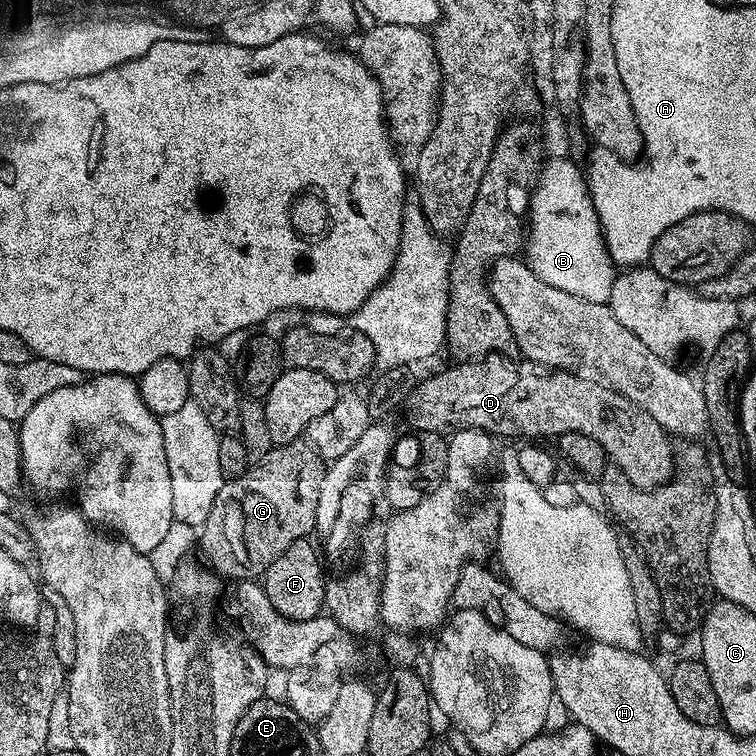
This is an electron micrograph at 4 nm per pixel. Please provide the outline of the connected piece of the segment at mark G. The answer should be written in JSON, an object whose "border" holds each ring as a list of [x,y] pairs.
{"border":[[[297,442],[295,444],[282,444],[271,448],[266,454],[266,458],[255,461],[247,471],[244,471],[242,474],[243,480],[225,479],[221,489],[218,490],[217,497],[214,498],[213,506],[211,506],[204,524],[198,528],[198,534],[200,534],[200,552],[208,559],[205,560],[207,567],[211,568],[212,571],[221,578],[233,576],[233,581],[236,582],[241,580],[256,580],[257,578],[263,577],[266,569],[268,569],[289,546],[294,542],[305,539],[305,537],[309,535],[307,532],[309,531],[309,533],[311,533],[313,529],[315,529],[315,508],[318,506],[319,487],[322,486],[325,469],[325,461],[317,456],[313,448],[308,447],[307,443]]]}

